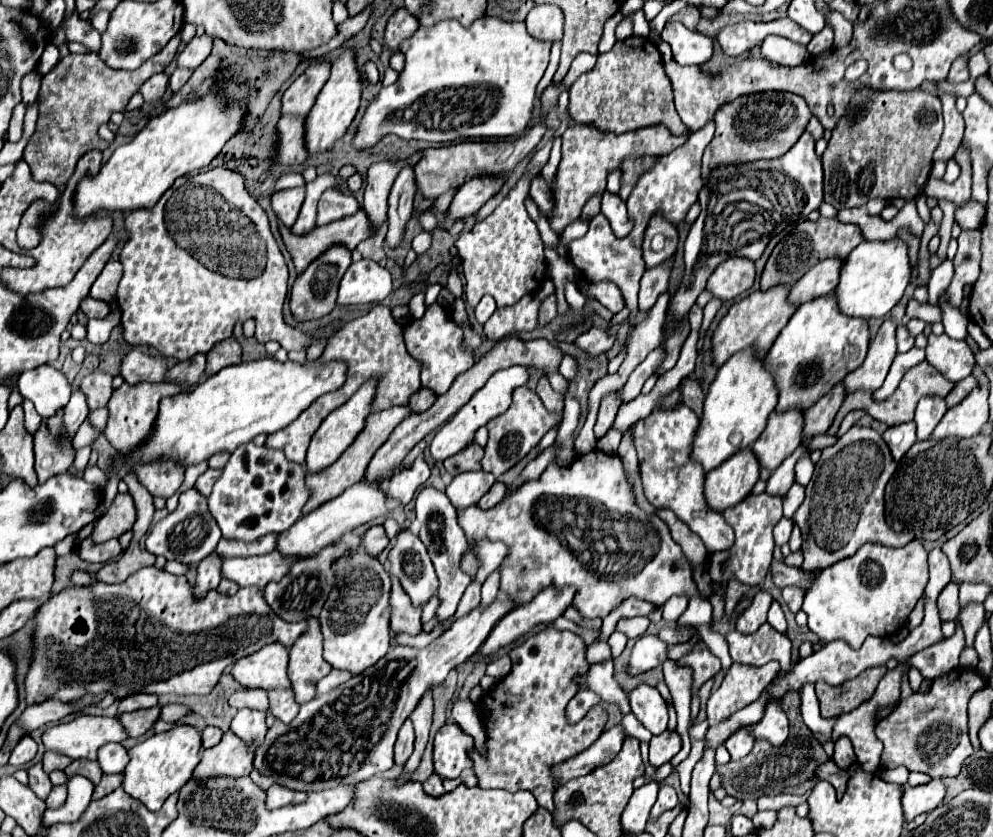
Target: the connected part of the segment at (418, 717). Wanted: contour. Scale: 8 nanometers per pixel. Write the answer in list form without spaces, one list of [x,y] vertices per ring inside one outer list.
[[[425,693],[425,697],[421,697],[421,705],[417,705],[417,709],[409,715],[409,719],[413,721],[415,727],[415,751],[409,757],[407,765],[405,765],[405,777],[397,779],[397,783],[405,783],[409,781],[409,773],[413,769],[417,769],[421,755],[425,751],[427,739],[429,739],[429,729],[431,729],[431,715],[433,715],[433,701],[431,701],[431,693]]]

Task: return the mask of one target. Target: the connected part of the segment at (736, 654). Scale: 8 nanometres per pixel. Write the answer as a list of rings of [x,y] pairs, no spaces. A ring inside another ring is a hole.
[[[767,623],[761,625],[751,635],[743,635],[739,631],[729,631],[725,635],[725,639],[729,643],[729,655],[731,655],[733,663],[745,663],[745,665],[759,667],[771,660],[777,660],[782,673],[791,671],[791,640],[787,635],[777,633]]]

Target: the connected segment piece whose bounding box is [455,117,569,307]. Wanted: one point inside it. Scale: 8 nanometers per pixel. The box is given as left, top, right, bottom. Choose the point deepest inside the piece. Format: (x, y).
(502, 256)

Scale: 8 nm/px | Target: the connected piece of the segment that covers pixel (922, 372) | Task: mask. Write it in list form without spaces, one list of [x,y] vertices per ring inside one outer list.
[[[927,361],[911,367],[905,371],[899,387],[895,389],[895,393],[891,397],[887,397],[885,401],[875,401],[873,399],[873,393],[851,393],[847,395],[845,403],[841,405],[829,433],[833,435],[835,429],[839,427],[839,421],[849,413],[853,411],[855,407],[853,405],[859,405],[859,409],[863,409],[867,415],[871,415],[875,421],[881,421],[881,423],[887,423],[887,425],[899,425],[899,423],[905,423],[905,421],[911,421],[913,419],[913,413],[915,413],[915,407],[919,403],[921,397],[927,397],[927,395],[937,395],[937,397],[947,397],[947,393],[953,389],[953,381],[945,381],[945,377],[941,377],[941,373],[937,373],[937,369],[933,369]]]

